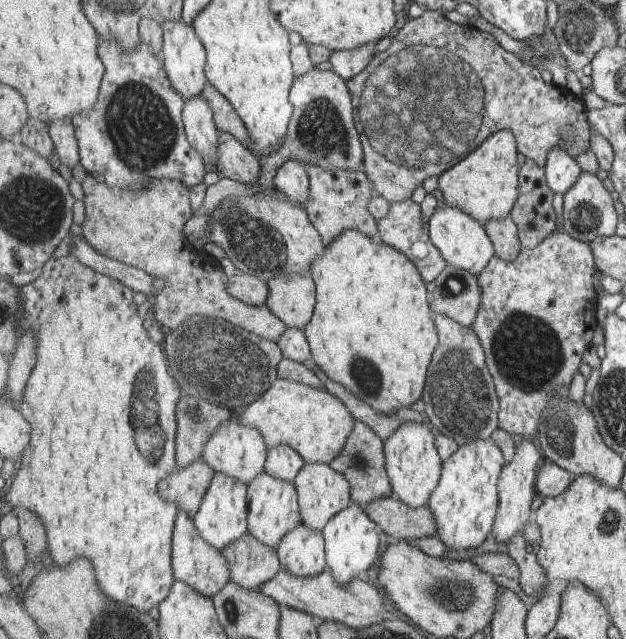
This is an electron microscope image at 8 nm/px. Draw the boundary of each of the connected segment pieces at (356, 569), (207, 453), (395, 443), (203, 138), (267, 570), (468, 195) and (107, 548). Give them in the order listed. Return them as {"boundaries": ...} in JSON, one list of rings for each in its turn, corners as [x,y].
{"boundaries":[[[[354,503],[341,510],[333,520],[329,520],[324,532],[326,542],[326,561],[331,574],[335,576],[337,584],[347,586],[349,582],[353,582],[356,578],[364,578],[369,568],[375,567],[376,562],[380,562],[379,558],[379,532],[377,532],[377,524],[372,518],[369,518],[365,512],[364,506]]],[[[233,414],[233,418],[225,424],[221,424],[221,430],[211,436],[205,446],[203,460],[217,473],[227,474],[243,484],[251,484],[261,472],[266,471],[266,461],[268,460],[268,448],[265,446],[265,438],[261,430],[247,428],[239,422],[239,418]]],[[[407,422],[384,442],[386,469],[394,496],[411,508],[421,508],[430,502],[440,484],[444,460],[437,450],[435,434],[423,422]]],[[[202,95],[187,101],[184,122],[189,144],[192,144],[193,148],[203,156],[208,169],[219,173],[219,168],[217,168],[219,131],[213,110]]],[[[249,533],[237,540],[237,544],[229,544],[223,554],[231,570],[231,582],[245,590],[260,590],[283,567],[278,550],[265,546],[261,540]]],[[[511,130],[495,132],[460,164],[438,177],[438,189],[444,201],[461,208],[481,224],[489,220],[505,220],[519,196],[519,153],[517,138]]],[[[73,254],[63,258],[50,259],[42,273],[33,282],[21,287],[22,321],[20,334],[33,330],[37,334],[37,366],[33,368],[27,390],[23,396],[23,414],[33,424],[33,438],[31,444],[24,449],[20,468],[12,479],[12,483],[5,495],[12,511],[15,506],[35,510],[43,522],[47,524],[47,545],[50,557],[57,560],[57,564],[69,564],[77,556],[89,556],[95,566],[97,582],[103,594],[113,598],[117,604],[125,602],[135,606],[141,612],[149,612],[153,607],[159,607],[172,592],[176,583],[172,568],[173,538],[176,531],[176,518],[179,510],[175,504],[161,498],[158,486],[161,480],[171,476],[177,469],[175,464],[175,430],[177,430],[177,404],[183,396],[181,386],[171,377],[167,354],[161,343],[155,344],[147,328],[143,326],[139,316],[139,306],[135,304],[135,292],[129,286],[107,276],[95,272],[89,266],[83,266]]]]}

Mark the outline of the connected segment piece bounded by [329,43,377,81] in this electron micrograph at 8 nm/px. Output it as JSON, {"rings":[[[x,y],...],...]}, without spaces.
{"rings":[[[377,43],[365,44],[353,50],[335,51],[331,54],[331,68],[337,72],[345,81],[359,75],[376,56],[375,46]]]}

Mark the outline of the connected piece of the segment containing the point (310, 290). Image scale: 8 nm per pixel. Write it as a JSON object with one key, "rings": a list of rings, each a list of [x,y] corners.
{"rings":[[[311,274],[279,276],[268,283],[271,288],[266,306],[288,328],[304,330],[316,308],[316,282]]]}

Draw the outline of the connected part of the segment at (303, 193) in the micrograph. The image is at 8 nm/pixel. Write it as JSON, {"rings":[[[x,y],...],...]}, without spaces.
{"rings":[[[291,160],[285,163],[274,178],[275,188],[295,201],[305,202],[311,192],[307,165]]]}

